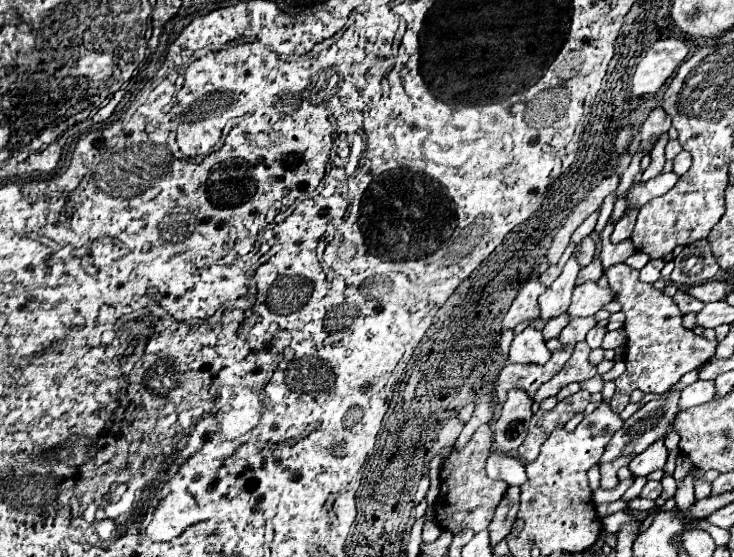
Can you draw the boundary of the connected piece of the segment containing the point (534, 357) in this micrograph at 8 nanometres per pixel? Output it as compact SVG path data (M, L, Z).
M526 328L514 336L510 344L510 362L512 364L546 364L552 352L546 348L540 330Z

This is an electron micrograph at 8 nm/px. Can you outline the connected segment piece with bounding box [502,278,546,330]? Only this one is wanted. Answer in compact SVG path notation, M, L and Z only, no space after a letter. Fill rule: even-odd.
M530 278L522 290L518 292L516 300L512 302L510 310L506 312L502 320L502 330L516 328L520 322L530 322L534 318L540 318L540 308L538 308L538 296L546 290L544 284L538 282L538 278Z

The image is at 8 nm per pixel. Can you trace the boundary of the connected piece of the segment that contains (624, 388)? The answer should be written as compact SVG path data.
M614 264L606 270L608 286L618 294L616 300L622 306L626 316L624 330L626 330L626 372L616 378L616 392L610 400L610 408L620 414L630 400L632 390L642 392L666 392L672 384L676 384L686 372L702 366L716 354L718 342L708 342L704 336L696 336L692 330L682 326L682 312L674 304L672 298L656 290L652 284L636 280L638 270L630 268L628 264Z

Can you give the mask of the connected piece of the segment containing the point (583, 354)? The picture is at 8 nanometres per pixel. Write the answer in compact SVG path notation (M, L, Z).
M578 342L574 346L574 352L570 356L570 360L564 364L564 368L552 378L548 380L546 384L542 384L534 396L536 402L542 402L544 398L550 398L550 396L556 396L558 390L570 382L582 382L586 378L592 378L596 376L596 366L588 362L588 344L586 342Z

